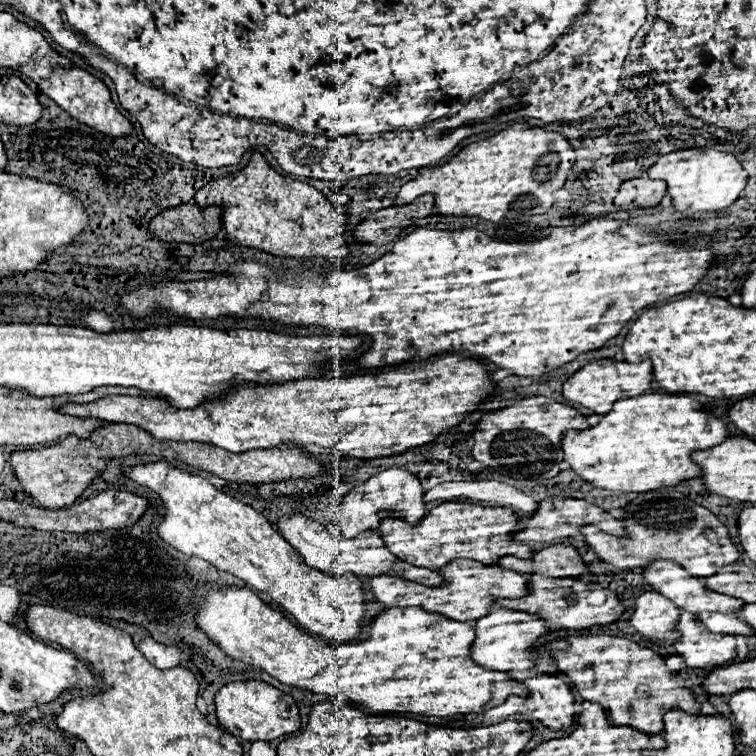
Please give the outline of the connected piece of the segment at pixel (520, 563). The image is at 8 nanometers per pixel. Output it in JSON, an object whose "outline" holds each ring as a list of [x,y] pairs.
{"outline":[[[553,544],[545,546],[543,550],[533,554],[533,560],[519,560],[515,556],[503,556],[497,562],[503,568],[523,572],[523,574],[541,574],[541,576],[555,576],[555,578],[579,578],[587,572],[579,552],[573,546]]]}

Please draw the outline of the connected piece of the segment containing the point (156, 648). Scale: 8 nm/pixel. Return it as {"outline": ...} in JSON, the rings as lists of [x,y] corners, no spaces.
{"outline":[[[151,636],[145,638],[141,644],[139,644],[139,650],[143,652],[143,656],[157,668],[173,668],[173,666],[179,666],[179,656],[181,656],[181,650],[175,648],[175,646],[165,646],[165,644],[159,644],[155,642]]]}

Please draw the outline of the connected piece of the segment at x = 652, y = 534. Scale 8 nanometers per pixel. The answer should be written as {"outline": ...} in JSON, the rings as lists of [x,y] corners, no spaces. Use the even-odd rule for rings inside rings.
{"outline":[[[685,500],[679,506],[663,506],[663,508],[653,506],[641,512],[639,516],[627,514],[623,522],[627,536],[603,534],[595,524],[587,524],[579,528],[583,540],[591,546],[591,550],[603,562],[619,570],[643,568],[645,564],[663,558],[681,564],[691,576],[711,576],[739,558],[739,550],[731,542],[727,528],[717,520],[715,514],[711,514],[711,510],[691,500]]]}

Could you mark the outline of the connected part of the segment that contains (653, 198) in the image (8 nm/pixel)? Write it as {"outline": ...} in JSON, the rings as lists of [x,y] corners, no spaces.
{"outline":[[[633,178],[621,184],[619,194],[615,198],[615,206],[639,206],[639,208],[653,208],[661,202],[667,192],[667,184],[663,180],[643,180]]]}

